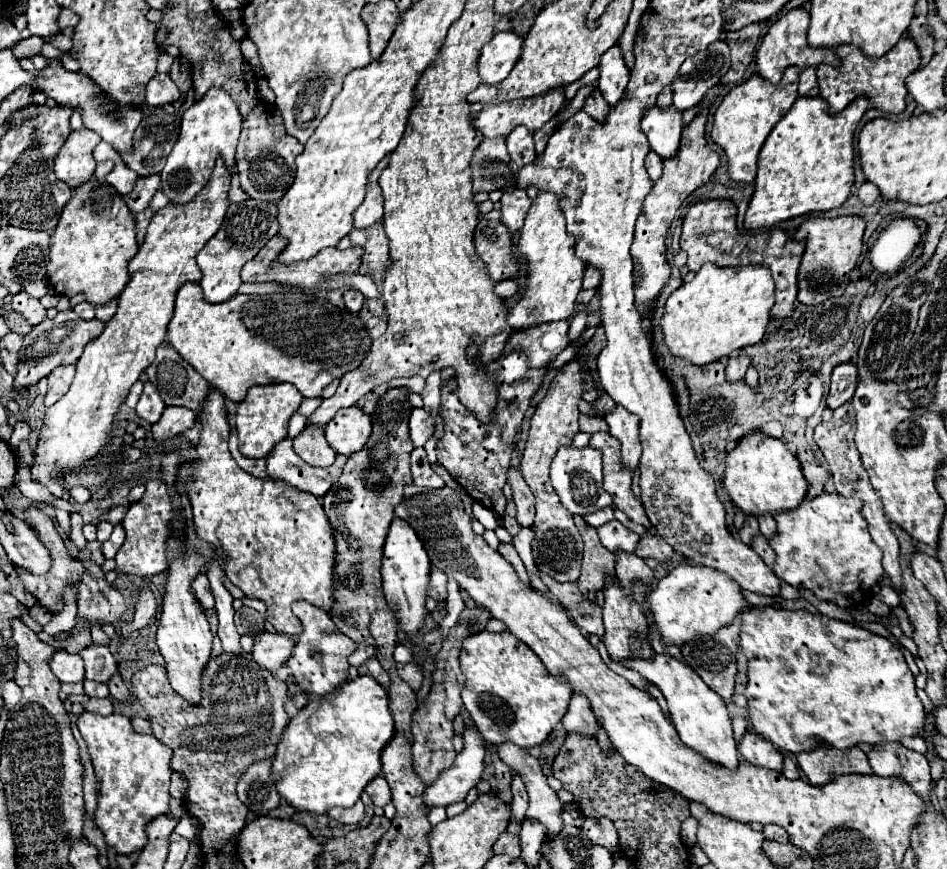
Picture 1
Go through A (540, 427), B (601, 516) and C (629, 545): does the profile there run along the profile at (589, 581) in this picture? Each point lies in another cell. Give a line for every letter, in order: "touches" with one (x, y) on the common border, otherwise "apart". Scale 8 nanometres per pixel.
A: touches (582, 546)
B: touches (589, 523)
C: touches (602, 544)

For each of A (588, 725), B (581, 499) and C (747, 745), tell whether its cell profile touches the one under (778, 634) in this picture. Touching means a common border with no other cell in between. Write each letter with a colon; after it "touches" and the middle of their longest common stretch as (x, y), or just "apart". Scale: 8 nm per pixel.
A: apart
B: apart
C: touches (767, 741)

